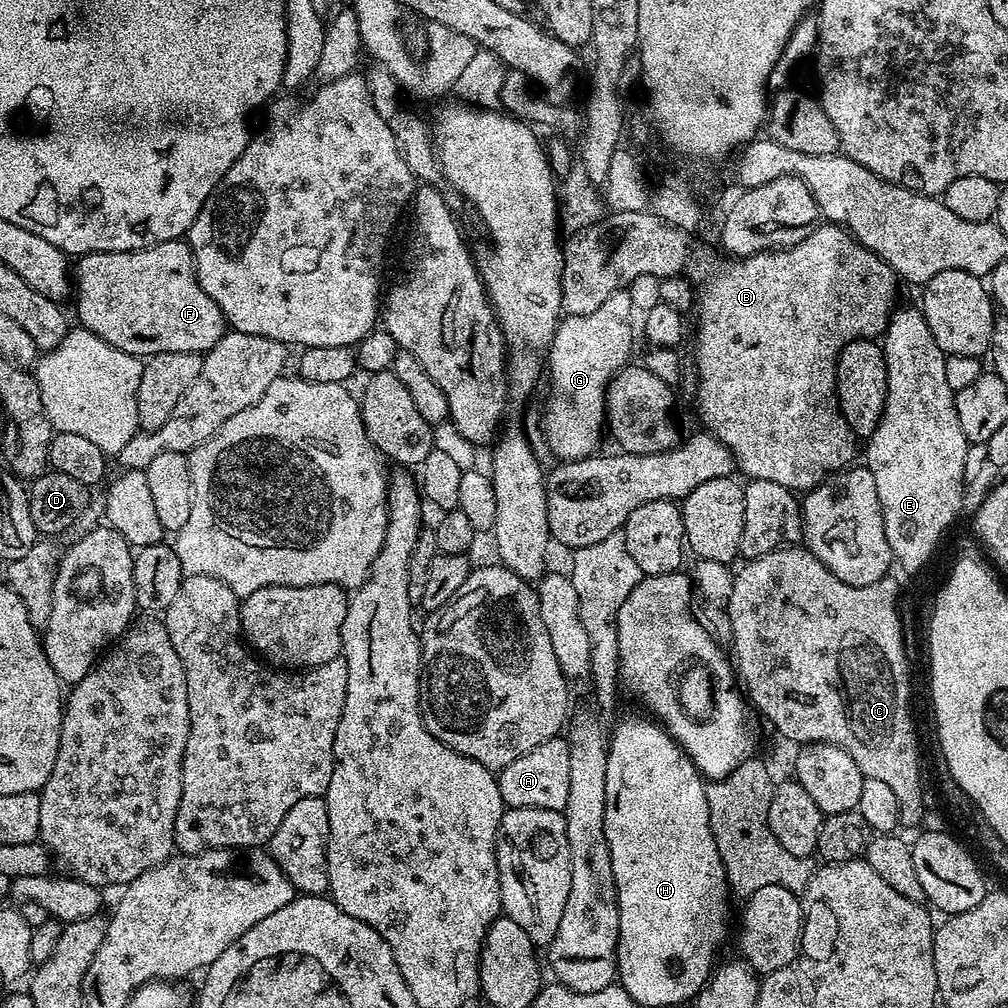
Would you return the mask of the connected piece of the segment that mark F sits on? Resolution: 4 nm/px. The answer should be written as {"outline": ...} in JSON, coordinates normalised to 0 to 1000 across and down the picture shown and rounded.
{"outline":[[[186,237],[166,238],[157,240],[148,246],[138,246],[132,250],[90,250],[84,254],[78,255],[73,262],[73,299],[75,298],[75,313],[78,324],[89,327],[95,334],[101,335],[109,343],[121,347],[130,353],[146,355],[157,351],[158,349],[197,349],[199,351],[208,348],[209,345],[222,333],[224,328],[224,318],[220,308],[200,288],[200,284],[194,275],[194,265],[190,255],[190,246],[187,243]]]}

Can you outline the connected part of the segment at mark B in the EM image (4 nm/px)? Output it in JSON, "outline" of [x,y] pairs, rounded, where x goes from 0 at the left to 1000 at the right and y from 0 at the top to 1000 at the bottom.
{"outline":[[[813,220],[809,223],[801,232],[795,236],[791,242],[783,241],[777,246],[769,248],[759,248],[750,250],[747,254],[739,254],[737,256],[717,256],[718,258],[710,259],[706,254],[698,254],[690,262],[690,267],[685,270],[686,277],[692,283],[692,305],[689,307],[688,314],[690,313],[690,373],[694,378],[690,381],[690,405],[694,408],[694,417],[700,428],[708,435],[712,435],[712,438],[716,438],[724,446],[724,450],[730,456],[731,465],[736,469],[739,468],[739,473],[742,476],[759,476],[760,478],[772,478],[772,482],[780,482],[786,485],[787,489],[797,490],[803,484],[810,483],[814,480],[820,472],[824,472],[826,468],[832,468],[844,461],[845,456],[849,452],[849,440],[851,435],[843,427],[843,423],[839,419],[839,415],[835,415],[835,407],[831,399],[831,391],[829,390],[829,360],[833,354],[833,348],[837,346],[843,339],[848,337],[869,337],[876,334],[878,327],[881,325],[881,316],[885,314],[887,307],[890,305],[889,299],[889,282],[891,283],[891,275],[889,269],[875,256],[871,256],[871,252],[867,252],[863,248],[859,248],[852,240],[850,240],[841,229],[833,225],[832,222],[822,222]]]}

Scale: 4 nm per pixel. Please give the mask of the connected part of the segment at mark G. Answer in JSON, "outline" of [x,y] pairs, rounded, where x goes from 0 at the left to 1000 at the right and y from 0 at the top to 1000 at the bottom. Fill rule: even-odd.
{"outline":[[[626,289],[605,292],[593,308],[572,313],[561,313],[552,322],[552,330],[542,354],[542,373],[548,376],[548,390],[540,405],[540,437],[553,455],[576,456],[592,451],[595,432],[601,429],[601,406],[599,395],[603,392],[603,380],[608,373],[628,356],[627,353],[627,305]]]}

